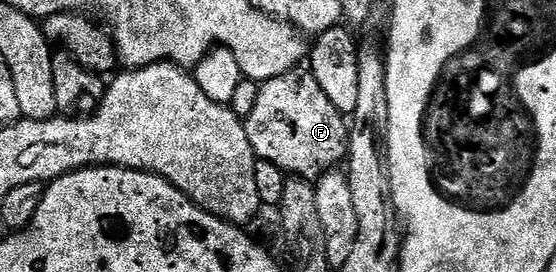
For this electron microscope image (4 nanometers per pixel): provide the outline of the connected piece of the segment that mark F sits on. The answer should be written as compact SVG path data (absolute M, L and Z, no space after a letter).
M296 67L285 75L277 75L262 82L257 103L253 106L253 111L249 111L245 124L249 143L258 160L277 163L277 167L281 167L283 173L314 183L346 158L349 121L345 114L333 107L333 103L329 103L325 91L321 91L317 79L313 79L311 72L303 70L302 73L301 70L302 68Z

